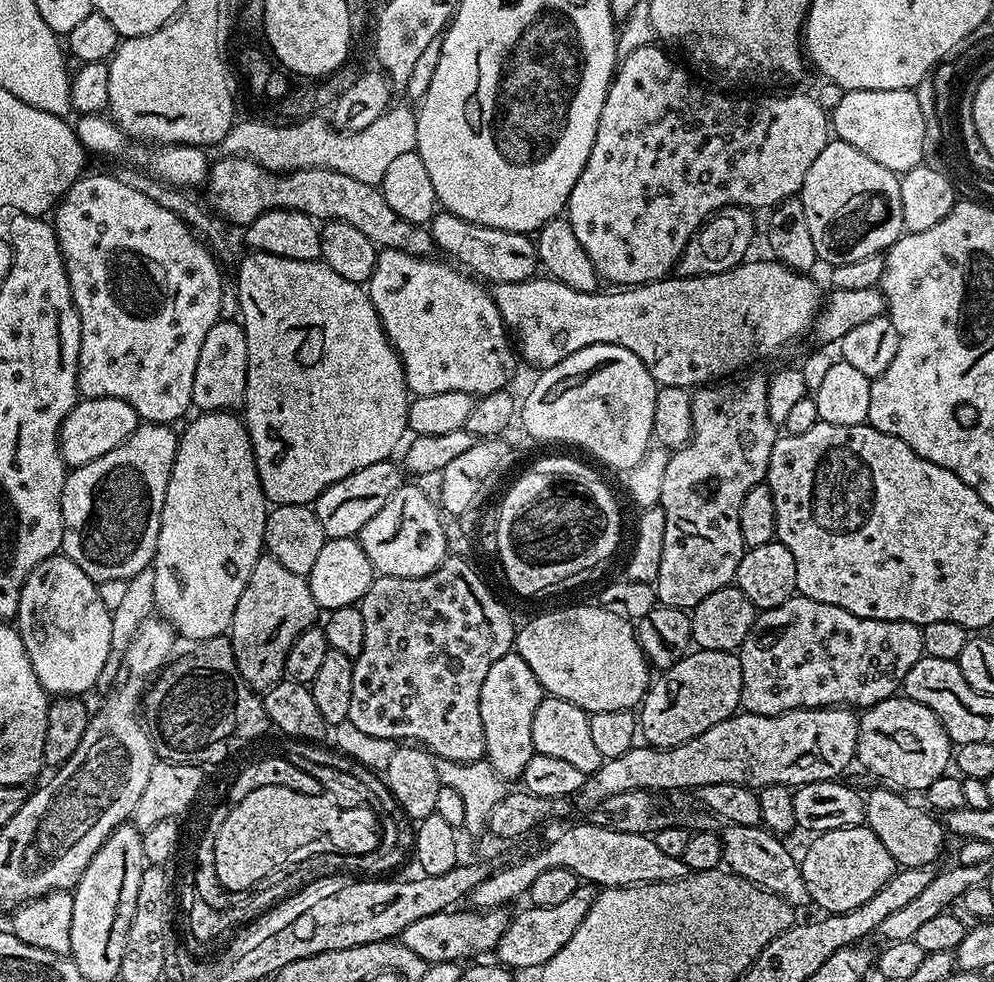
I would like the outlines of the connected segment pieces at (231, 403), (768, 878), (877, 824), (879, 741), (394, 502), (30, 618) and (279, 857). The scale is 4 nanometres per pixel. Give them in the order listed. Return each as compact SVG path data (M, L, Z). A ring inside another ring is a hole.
M227 318L217 320L202 342L202 354L198 354L198 370L194 370L192 402L201 413L227 413L244 403L246 374L248 373L248 343L243 323Z
M725 823L724 829L719 829L720 844L724 847L723 863L737 876L746 878L749 885L755 886L765 893L780 897L789 905L812 904L810 894L806 890L806 882L802 878L802 870L797 857L788 853L777 833L769 832L760 824L742 826L741 824Z
M888 786L880 787L884 788L876 788L866 796L867 827L871 828L878 842L886 846L886 850L900 868L927 868L935 865L935 860L944 848L945 825L939 819L936 821L937 817L931 811L911 804L907 795Z
M903 694L894 695L890 697L889 700L883 700L882 702L872 705L870 708L863 709L862 715L859 717L858 727L856 729L856 760L858 761L858 764L861 764L864 768L869 768L874 775L881 776L881 778L884 779L881 781L887 782L889 785L895 786L897 789L903 790L905 793L923 793L930 786L930 782L934 782L934 778L945 775L945 773L949 771L950 761L953 759L953 756L954 745L952 741L948 739L948 735L946 734L946 730L942 726L940 719L937 718L926 706L922 706L918 702L908 699L908 697Z
M416 482L401 483L400 489L362 526L359 542L366 558L370 558L373 573L398 578L425 576L439 568L449 555L449 533L440 521L441 509L426 498Z
M57 554L47 556L36 564L20 587L14 624L30 654L34 674L38 674L40 685L49 694L83 697L84 692L98 684L104 663L113 655L112 614L106 606L102 606L96 585L97 581L88 577L70 557Z
M262 786L224 813L224 821L214 838L218 882L226 890L244 894L247 888L255 889L273 874L323 852L340 852L344 856L366 854L378 846L382 835L381 817L372 811L368 806L346 808L327 794L311 796L282 786Z

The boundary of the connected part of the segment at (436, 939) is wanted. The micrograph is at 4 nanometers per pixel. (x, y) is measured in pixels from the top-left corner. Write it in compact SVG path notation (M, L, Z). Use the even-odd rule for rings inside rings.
M493 906L483 910L475 910L476 912L456 912L460 910L449 910L447 912L439 912L430 918L418 918L418 922L410 922L410 926L406 926L406 930L401 932L398 940L410 950L414 950L416 954L428 964L441 964L447 960L453 962L468 962L473 958L484 958L487 954L495 953L496 947L500 941L508 935L510 927L510 912L508 916L507 907Z

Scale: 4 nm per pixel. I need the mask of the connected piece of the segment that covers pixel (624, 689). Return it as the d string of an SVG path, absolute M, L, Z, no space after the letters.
M599 603L556 608L519 625L515 651L534 670L540 687L549 696L566 698L586 713L632 710L650 687L648 660L636 637L633 621L600 607Z

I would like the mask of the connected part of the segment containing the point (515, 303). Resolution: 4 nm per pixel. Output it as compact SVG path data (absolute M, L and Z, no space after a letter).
M775 258L767 259L749 259L747 262L739 264L737 268L731 268L729 272L714 274L713 276L676 276L675 278L654 280L651 284L637 284L635 286L624 286L619 290L608 290L612 292L603 292L603 290L595 292L574 290L570 286L566 286L561 280L554 280L547 275L537 274L532 279L523 280L522 282L492 284L490 295L492 301L498 306L498 314L502 314L502 322L514 341L514 348L518 353L519 359L521 356L526 363L533 364L536 370L543 370L554 366L558 362L562 362L562 358L570 358L570 354L574 354L586 346L613 344L614 346L622 346L626 350L630 350L630 354L638 354L638 358L642 358L646 370L650 370L650 374L656 379L657 385L690 390L695 386L702 386L707 382L715 381L717 378L731 377L733 374L747 369L749 367L747 364L751 360L760 360L763 356L772 356L779 348L784 348L787 344L794 343L799 336L804 336L807 332L809 335L813 331L816 315L819 314L822 307L822 292L820 296L819 286L811 280L813 278L811 275L795 272L793 268L787 268L785 264L781 264Z

